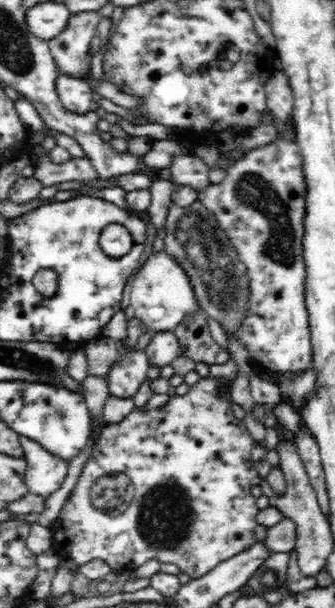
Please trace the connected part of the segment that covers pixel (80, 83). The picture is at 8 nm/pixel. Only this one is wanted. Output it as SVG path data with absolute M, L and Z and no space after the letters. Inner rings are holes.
M59 74L55 91L62 105L69 111L77 114L85 114L91 110L93 91L89 84L79 78L72 78L65 74Z

